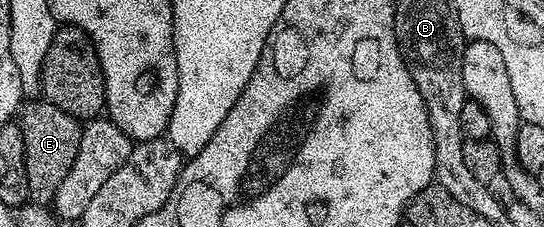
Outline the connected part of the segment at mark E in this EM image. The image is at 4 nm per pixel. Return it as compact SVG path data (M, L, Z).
M38 98L28 104L29 101L20 109L19 123L23 130L29 200L34 204L49 206L53 203L53 195L59 190L59 182L67 178L67 172L75 162L75 154L79 154L82 125L50 100Z

